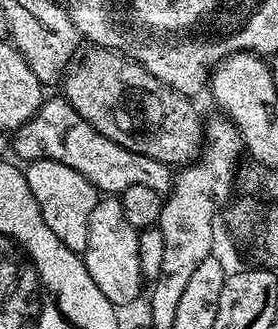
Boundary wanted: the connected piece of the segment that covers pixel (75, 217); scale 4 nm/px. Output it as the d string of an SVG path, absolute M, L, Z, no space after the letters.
M33 161L26 166L29 191L33 191L33 199L41 207L41 215L45 223L53 230L53 235L69 247L69 251L80 255L86 253L91 238L91 216L93 207L101 200L101 194L85 175L73 171L73 167L65 167L65 163L56 161Z

